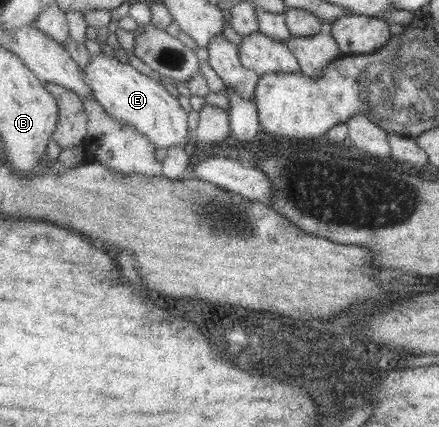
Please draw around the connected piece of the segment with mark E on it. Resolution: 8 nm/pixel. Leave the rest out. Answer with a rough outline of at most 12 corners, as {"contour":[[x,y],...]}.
{"contour":[[100,51],[98,102],[156,146],[186,144],[186,111],[158,80]]}

